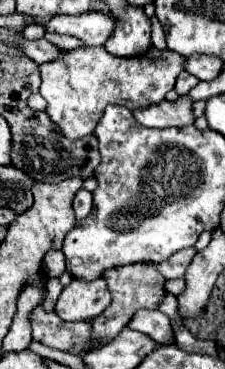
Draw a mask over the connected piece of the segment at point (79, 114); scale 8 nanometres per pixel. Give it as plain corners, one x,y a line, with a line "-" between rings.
77,48
65,52
59,60
39,66
41,86
39,94
47,100
45,114
59,126
59,130
71,138
83,138
93,134
105,106
125,106
129,110
147,108
159,104
165,94
175,86
179,72
183,70
183,56
173,54
173,50
151,48
139,58
117,58
99,48

